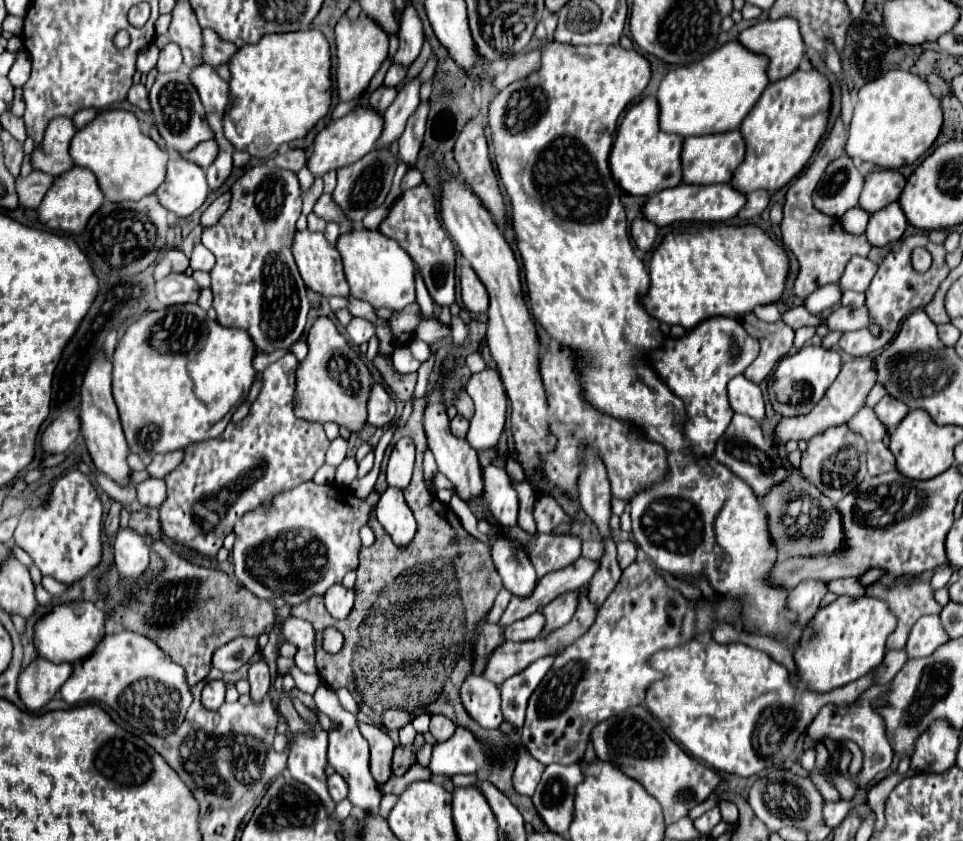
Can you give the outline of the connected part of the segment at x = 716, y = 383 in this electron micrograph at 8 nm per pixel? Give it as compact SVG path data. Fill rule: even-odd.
M715 316L715 320L703 320L699 328L693 328L681 338L667 336L663 348L651 352L651 364L655 364L655 372L659 372L667 388L671 388L671 392L679 396L685 404L687 422L683 426L683 436L689 444L689 452L695 458L713 456L715 444L733 416L733 408L727 400L727 384L737 374L743 374L745 368L757 358L757 354L759 354L759 342L745 332L739 320L727 316L721 318ZM731 340L735 340L741 348L741 356L735 360L729 356Z

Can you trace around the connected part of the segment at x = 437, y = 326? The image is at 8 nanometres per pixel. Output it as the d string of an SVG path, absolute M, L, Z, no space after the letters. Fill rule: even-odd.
M429 318L429 320L419 322L419 326L415 330L415 338L419 336L419 340L425 340L427 344L443 342L449 338L449 334L451 334L451 328L443 322L439 322L437 318Z

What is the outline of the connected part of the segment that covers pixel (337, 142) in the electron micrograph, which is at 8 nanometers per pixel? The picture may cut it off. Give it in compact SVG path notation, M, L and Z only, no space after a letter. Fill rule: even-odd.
M371 108L363 110L353 110L349 112L347 116L327 124L313 140L313 148L307 156L307 168L311 170L311 174L315 178L321 178L325 172L329 170L339 170L339 168L345 168L345 166L351 166L355 162L359 162L375 144L375 140L379 138L383 130L383 118L381 114L373 112Z

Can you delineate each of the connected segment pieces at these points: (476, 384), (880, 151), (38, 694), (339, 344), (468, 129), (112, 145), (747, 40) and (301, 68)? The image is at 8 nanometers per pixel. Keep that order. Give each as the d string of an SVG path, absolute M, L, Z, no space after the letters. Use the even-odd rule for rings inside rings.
M485 368L473 374L465 386L467 394L475 402L475 414L469 420L465 440L475 450L491 450L499 444L505 428L505 390L497 370Z
M891 70L883 74L879 80L873 80L871 84L865 84L859 90L859 102L853 112L853 120L849 126L849 142L847 142L847 156L863 162L873 162L881 168L891 168L897 170L901 166L913 164L919 160L939 138L943 128L943 106L941 98L931 92L929 84L911 72L905 70Z
M45 658L33 660L19 676L17 692L29 710L41 710L55 698L63 682L71 676L71 664L53 664Z
M327 316L317 318L315 324L309 328L307 346L309 352L297 368L297 388L293 400L295 416L309 422L343 424L349 430L363 428L367 420L365 404L369 398L373 376L369 374L365 362L359 358L357 350L347 344L345 336Z
M471 118L459 132L455 146L453 146L453 156L459 164L461 176L467 180L473 192L481 198L483 206L501 224L503 222L503 198L497 186L497 178L493 174L491 160L489 160L483 126L477 122L477 118Z
M103 110L95 120L91 120L75 134L75 138L71 140L69 154L77 166L89 168L97 176L99 186L107 200L139 200L147 194L153 194L165 180L169 160L169 152L157 146L157 142L153 142L147 134L143 134L135 114L127 110Z
M783 16L779 20L763 20L763 22L747 28L747 30L743 30L739 34L739 42L753 52L769 56L771 64L769 64L767 74L769 74L771 82L793 74L799 68L799 62L805 56L805 44L803 44L803 36L801 36L801 30L799 30L799 22L791 16Z
M299 30L285 34L261 36L257 44L245 44L229 60L231 80L231 106L223 114L223 134L243 152L255 158L269 158L285 142L303 138L321 118L327 116L331 106L331 62L329 44L319 30Z

